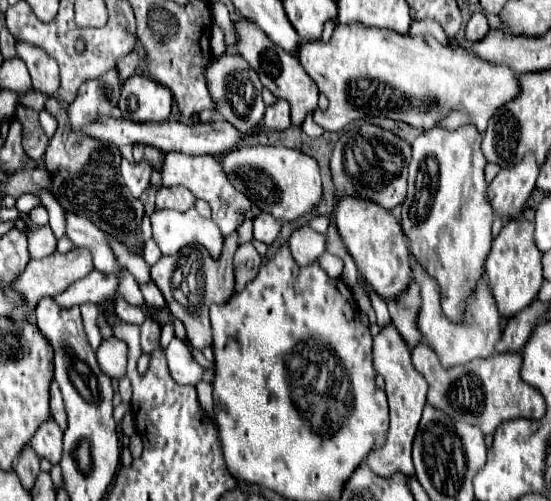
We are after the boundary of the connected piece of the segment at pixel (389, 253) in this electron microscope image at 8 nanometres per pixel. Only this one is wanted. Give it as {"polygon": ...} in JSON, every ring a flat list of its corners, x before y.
{"polygon":[[343,197,337,203,337,229,341,239,353,257,365,283,383,299,395,299,407,291,411,283,411,253,401,231,401,223,391,211,357,197]]}

